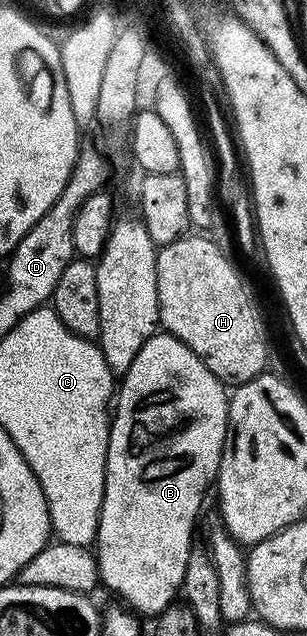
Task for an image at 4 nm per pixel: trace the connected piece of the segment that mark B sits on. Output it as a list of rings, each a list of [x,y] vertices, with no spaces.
[[[156,333],[141,345],[141,353],[133,357],[133,365],[121,376],[121,382],[117,387],[117,398],[113,403],[113,418],[111,420],[111,432],[109,433],[109,445],[107,446],[107,472],[105,473],[105,489],[103,490],[103,504],[99,510],[99,524],[93,550],[95,560],[99,562],[99,578],[102,586],[108,587],[115,595],[120,595],[122,602],[132,612],[140,616],[151,615],[157,617],[166,607],[176,602],[177,596],[183,590],[185,581],[185,565],[189,565],[189,553],[193,546],[191,538],[195,535],[195,518],[203,507],[203,498],[207,490],[212,490],[213,484],[219,478],[219,466],[223,456],[223,443],[227,440],[227,405],[229,391],[223,380],[218,379],[201,361],[193,349],[189,349],[175,335]]]

